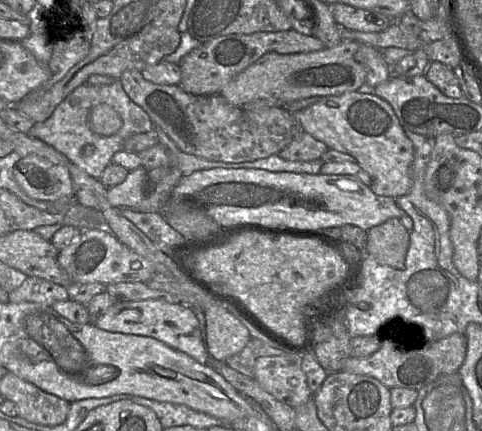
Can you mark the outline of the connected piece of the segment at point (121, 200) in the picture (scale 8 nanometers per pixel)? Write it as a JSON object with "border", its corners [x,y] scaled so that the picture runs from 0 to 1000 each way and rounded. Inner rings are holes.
{"border":[[[293,387],[268,397],[259,418],[220,441],[226,473],[239,483],[284,483],[303,455],[307,397]]]}

